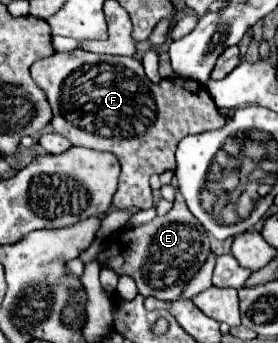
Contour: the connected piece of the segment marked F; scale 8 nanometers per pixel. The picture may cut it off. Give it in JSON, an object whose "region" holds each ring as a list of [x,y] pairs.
{"region":[[[74,49],[66,53],[56,53],[54,57],[40,59],[30,69],[34,83],[44,89],[46,99],[52,107],[52,129],[54,133],[66,137],[72,141],[72,145],[90,147],[98,151],[110,151],[118,157],[122,165],[118,191],[114,193],[112,207],[122,211],[138,211],[138,209],[150,209],[152,197],[150,197],[150,185],[148,179],[152,173],[162,173],[166,169],[174,169],[174,151],[176,145],[182,141],[182,137],[198,135],[204,131],[220,129],[226,125],[226,117],[220,115],[218,107],[214,105],[214,99],[210,93],[206,93],[206,87],[198,81],[190,79],[162,79],[158,85],[150,83],[144,75],[142,63],[134,57],[118,57],[118,55],[98,55],[84,49]]]}

